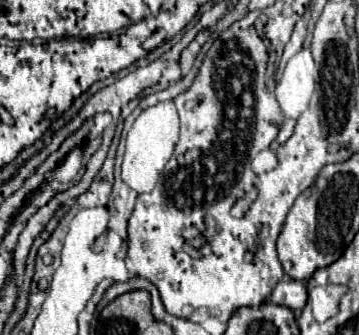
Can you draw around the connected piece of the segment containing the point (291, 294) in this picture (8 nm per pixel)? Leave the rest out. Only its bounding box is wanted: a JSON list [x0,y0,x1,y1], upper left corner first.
[271,278,307,310]

